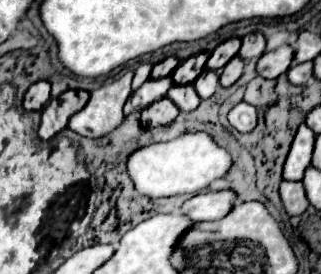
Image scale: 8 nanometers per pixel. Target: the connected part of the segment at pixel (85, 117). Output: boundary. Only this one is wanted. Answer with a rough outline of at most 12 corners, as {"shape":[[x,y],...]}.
{"shape":[[133,71],[91,91],[69,119],[83,137],[103,137],[123,121]]}

